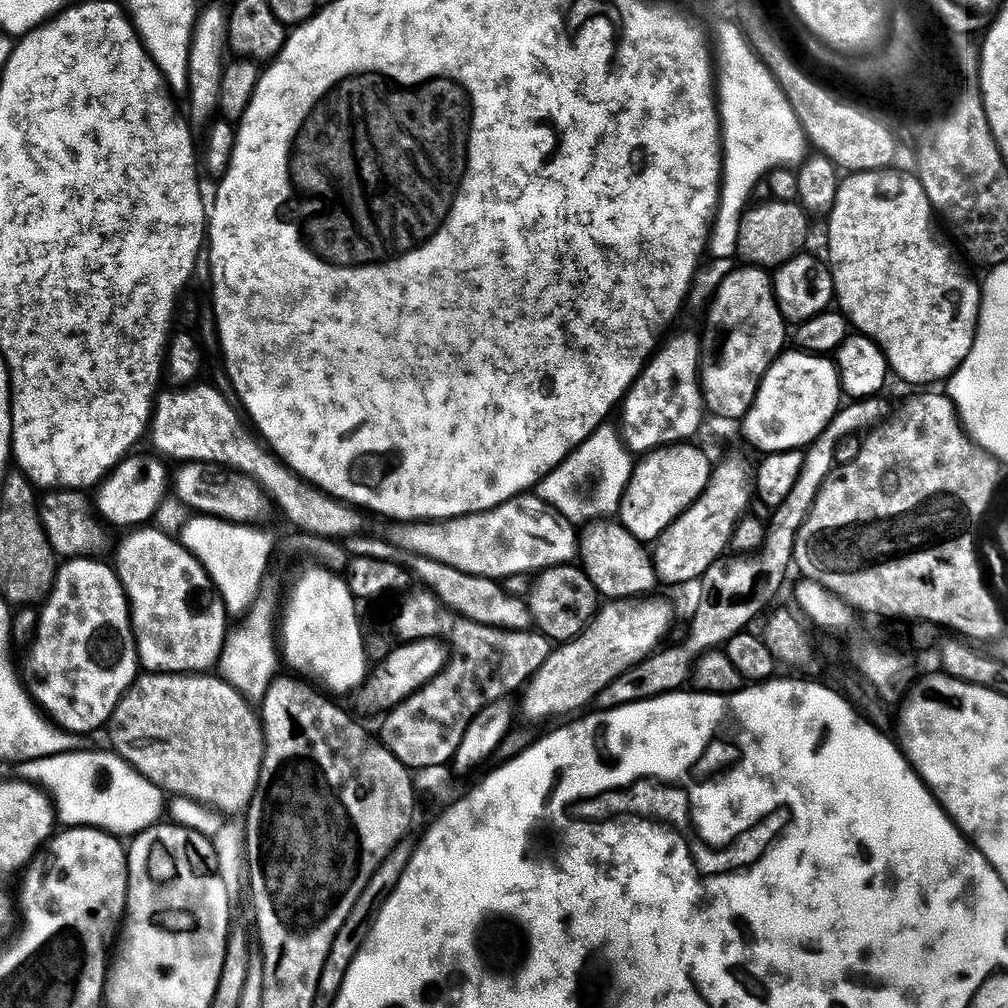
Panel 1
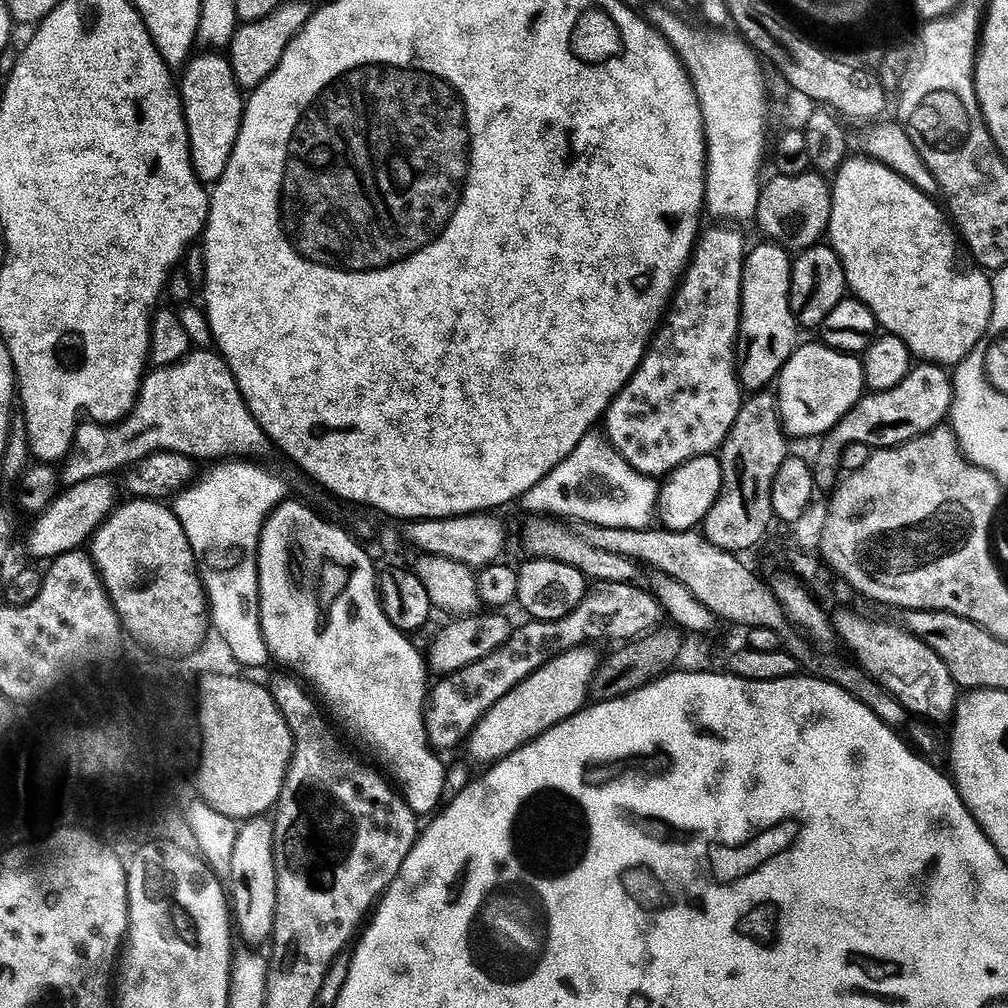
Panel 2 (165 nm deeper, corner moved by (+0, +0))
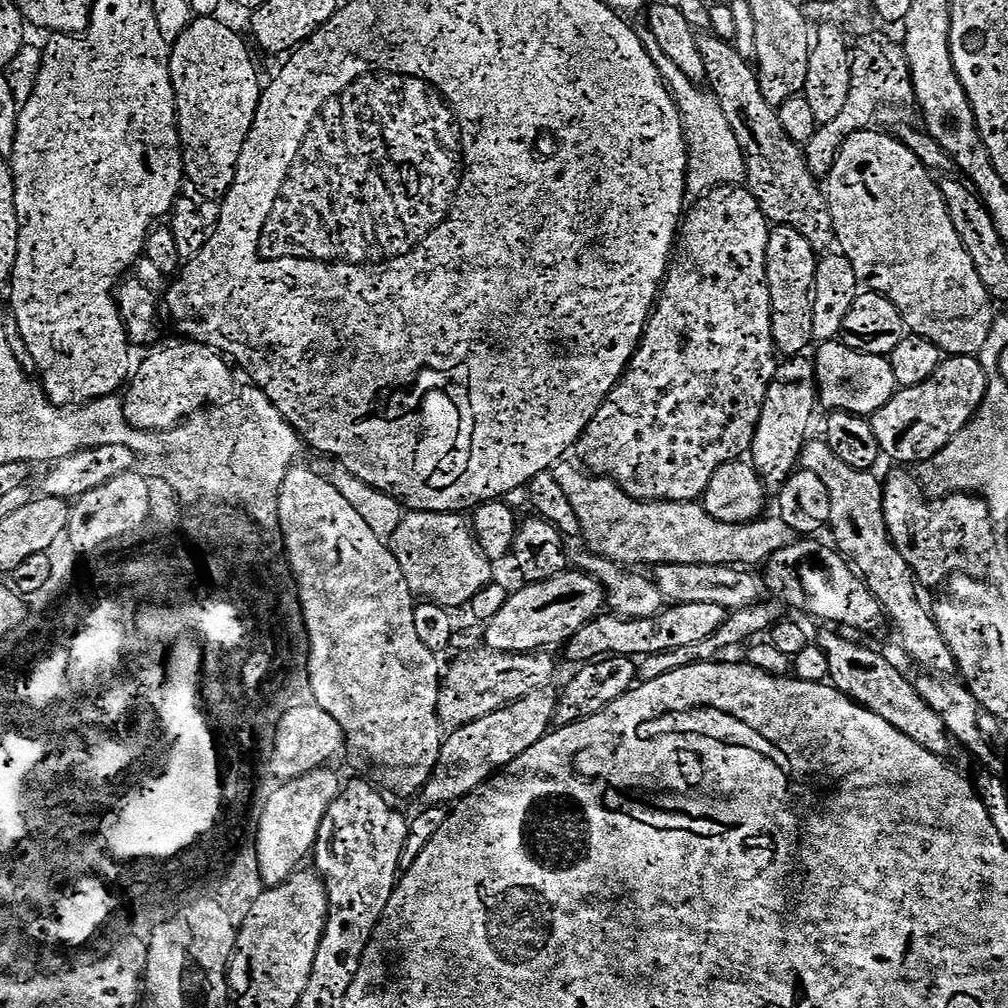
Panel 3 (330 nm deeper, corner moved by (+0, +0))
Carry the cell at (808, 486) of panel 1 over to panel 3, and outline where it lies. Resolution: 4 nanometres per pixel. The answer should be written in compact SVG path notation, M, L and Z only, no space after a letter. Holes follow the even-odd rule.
M948 356L926 382L913 388L902 388L892 395L890 402L882 410L870 417L874 434L878 434L878 442L882 445L885 457L897 460L897 465L923 465L924 461L932 460L944 449L976 417L976 411L982 406L986 394L990 390L990 381L986 370L975 356Z

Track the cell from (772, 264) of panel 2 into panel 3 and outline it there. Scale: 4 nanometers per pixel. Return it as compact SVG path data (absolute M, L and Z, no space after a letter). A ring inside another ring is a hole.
M776 226L769 231L766 246L766 278L770 286L770 310L772 311L772 337L776 343L777 353L781 357L799 356L807 353L808 344L813 343L812 331L814 318L812 317L812 291L814 290L814 274L818 253L810 246L806 238L793 228Z

